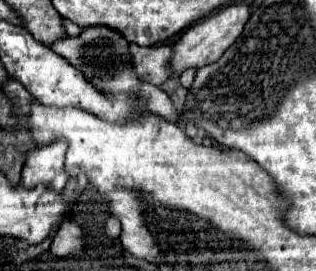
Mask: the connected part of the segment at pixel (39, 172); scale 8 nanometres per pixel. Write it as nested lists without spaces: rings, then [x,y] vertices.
[[[54,142],[46,148],[34,150],[26,158],[26,164],[22,170],[22,184],[26,188],[44,184],[46,188],[60,194],[68,182],[68,176],[64,172],[64,154],[66,154],[64,142]]]

